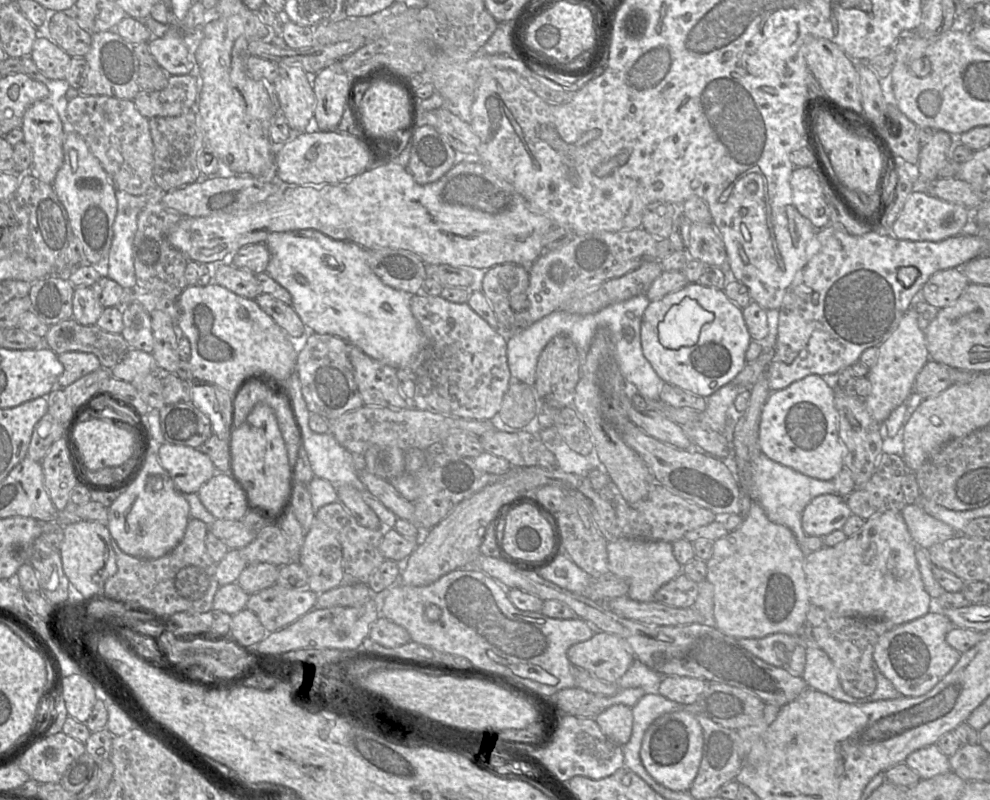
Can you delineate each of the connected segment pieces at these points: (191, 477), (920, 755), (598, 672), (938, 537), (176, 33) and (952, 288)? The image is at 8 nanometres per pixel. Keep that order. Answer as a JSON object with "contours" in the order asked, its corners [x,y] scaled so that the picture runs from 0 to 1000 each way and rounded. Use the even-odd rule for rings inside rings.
{"contours":[[[[164,554],[158,566],[178,611],[185,618],[199,616],[220,590],[212,571],[198,560]]],[[[945,930],[921,940],[913,954],[925,964],[931,975],[961,963],[959,946]]],[[[602,790],[595,800],[578,806],[573,823],[578,831],[616,854],[623,854],[641,825],[634,805],[615,790]]],[[[927,629],[915,630],[910,643],[922,676],[933,686],[968,668],[961,658],[936,643]]],[[[172,33],[165,46],[154,48],[149,61],[171,95],[189,94],[195,84],[190,75],[190,60],[186,55],[183,33]]],[[[971,334],[948,338],[932,356],[928,371],[951,386],[964,379],[979,355]]]]}

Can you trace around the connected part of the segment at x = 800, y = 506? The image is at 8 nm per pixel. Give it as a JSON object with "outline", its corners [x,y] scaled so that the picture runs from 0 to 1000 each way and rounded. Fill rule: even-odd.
{"outline":[[[769,566],[763,574],[759,584],[757,619],[767,629],[777,650],[792,656],[800,664],[812,691],[812,696],[821,689],[816,689],[814,685],[814,673],[816,670],[810,660],[810,640],[823,621],[842,616],[844,616],[844,613],[840,600],[828,600],[815,595],[799,584],[779,575],[772,566]]]}

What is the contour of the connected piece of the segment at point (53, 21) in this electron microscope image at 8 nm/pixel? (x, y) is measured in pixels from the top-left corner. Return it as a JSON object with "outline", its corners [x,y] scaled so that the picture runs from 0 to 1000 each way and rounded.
{"outline":[[[64,14],[54,16],[47,29],[47,45],[72,73],[85,71],[89,66],[93,53],[92,44]]]}

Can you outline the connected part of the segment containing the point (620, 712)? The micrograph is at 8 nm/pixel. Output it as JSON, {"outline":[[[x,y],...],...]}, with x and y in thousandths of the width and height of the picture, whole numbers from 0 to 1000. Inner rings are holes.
{"outline":[[[621,880],[601,898],[606,913],[618,926],[631,931],[637,921],[639,910],[638,885],[630,880]]]}

